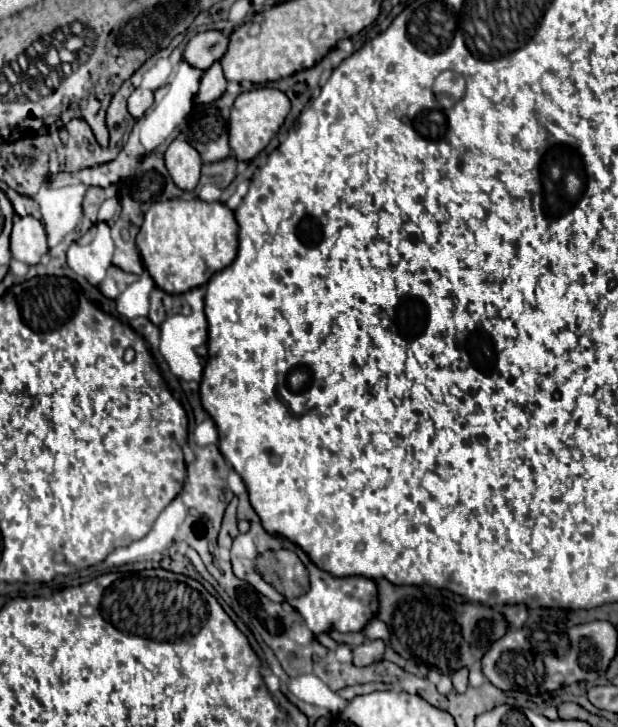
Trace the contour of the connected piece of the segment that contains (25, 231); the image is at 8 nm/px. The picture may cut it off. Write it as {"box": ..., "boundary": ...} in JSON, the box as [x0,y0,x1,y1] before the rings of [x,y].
{"box":[11,216,47,264],"boundary":[[[33,216],[17,218],[11,232],[11,254],[27,264],[37,264],[43,254],[47,254],[47,232],[39,220]]]}

